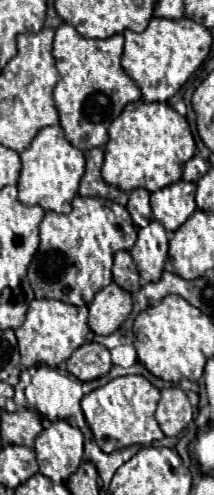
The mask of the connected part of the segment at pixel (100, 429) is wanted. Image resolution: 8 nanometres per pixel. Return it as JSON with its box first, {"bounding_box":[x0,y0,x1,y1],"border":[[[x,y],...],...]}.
{"bounding_box":[81,375,165,453],"border":[[[125,375],[109,381],[105,387],[91,391],[87,397],[83,397],[81,407],[97,445],[105,453],[113,453],[129,445],[147,445],[153,441],[161,441],[165,437],[155,421],[159,397],[159,389],[153,387],[145,377]]]}

